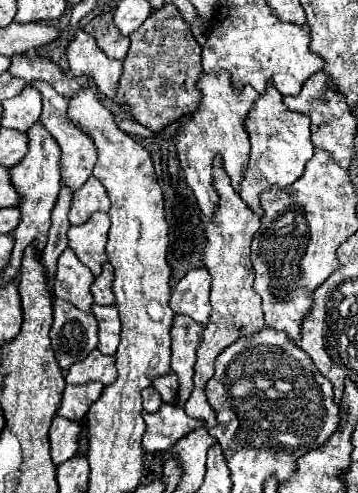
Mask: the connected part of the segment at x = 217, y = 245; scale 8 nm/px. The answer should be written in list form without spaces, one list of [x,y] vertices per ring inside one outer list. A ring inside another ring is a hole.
[[[219,157],[215,159],[215,173],[213,173],[213,179],[215,179],[215,189],[217,189],[217,193],[219,193],[219,207],[217,207],[217,211],[215,211],[215,217],[213,217],[213,221],[207,221],[205,217],[203,217],[203,221],[205,221],[205,235],[207,235],[207,247],[203,249],[203,263],[205,263],[205,267],[207,267],[207,271],[211,273],[211,277],[213,277],[213,283],[211,283],[211,307],[213,307],[213,311],[211,311],[211,321],[207,323],[207,327],[205,327],[205,331],[203,331],[203,341],[201,341],[201,345],[199,345],[199,349],[197,349],[197,363],[195,363],[195,377],[193,377],[193,381],[195,381],[195,389],[193,389],[193,393],[191,393],[191,397],[187,399],[187,403],[185,403],[185,413],[187,415],[191,415],[191,417],[197,417],[197,419],[205,419],[207,423],[215,423],[215,411],[209,407],[209,403],[207,403],[207,397],[205,397],[205,383],[213,377],[213,361],[215,361],[215,357],[227,347],[227,345],[231,345],[233,341],[237,341],[239,337],[245,337],[245,335],[253,335],[253,333],[257,333],[257,331],[261,331],[263,327],[265,327],[265,321],[263,321],[263,311],[261,311],[261,297],[253,291],[253,265],[251,265],[251,259],[249,259],[249,255],[251,255],[251,241],[253,241],[253,235],[257,233],[257,229],[259,229],[259,217],[247,207],[247,203],[233,191],[233,187],[231,187],[231,183],[229,183],[229,177],[227,177],[227,173],[221,169],[221,161],[219,161]]]

